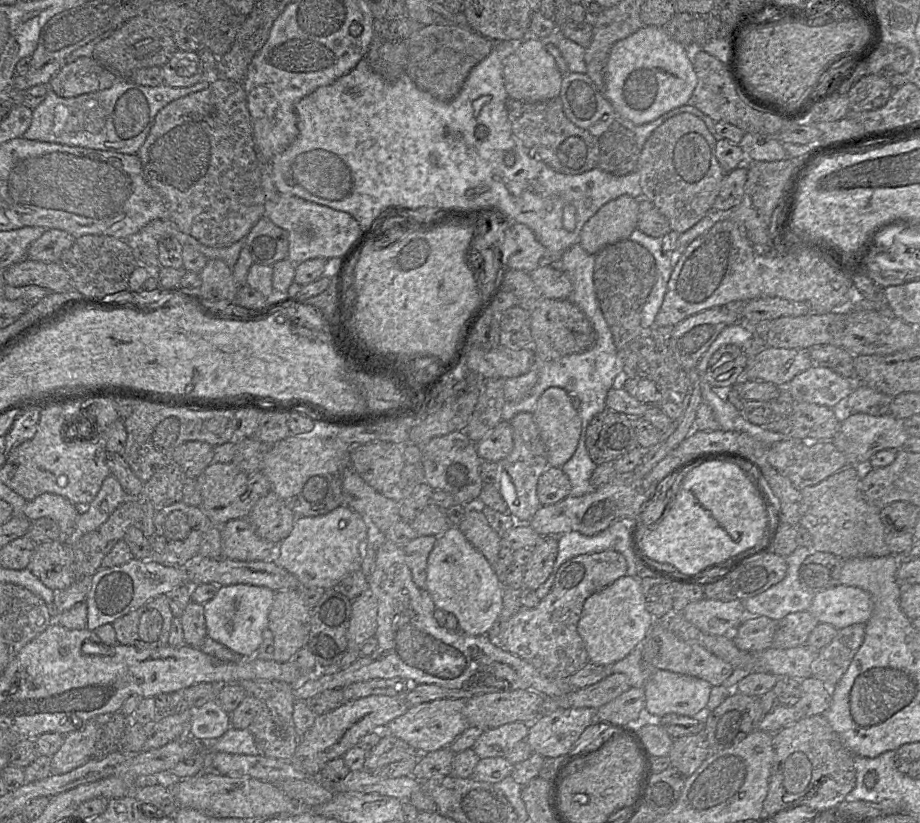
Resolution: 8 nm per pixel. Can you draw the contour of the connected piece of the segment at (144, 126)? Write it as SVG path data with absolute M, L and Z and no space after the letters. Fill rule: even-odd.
M204 79L194 86L187 88L171 88L163 84L156 87L146 87L136 85L129 80L117 80L113 86L106 90L83 94L73 98L58 97L48 86L46 97L33 110L32 123L22 138L98 151L135 155L145 142L154 123L155 116L160 110L175 100L206 90L211 84Z

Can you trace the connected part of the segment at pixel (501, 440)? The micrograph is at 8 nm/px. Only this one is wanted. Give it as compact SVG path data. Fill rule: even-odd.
M501 420L484 439L475 444L482 461L500 462L510 454L514 446L510 422Z

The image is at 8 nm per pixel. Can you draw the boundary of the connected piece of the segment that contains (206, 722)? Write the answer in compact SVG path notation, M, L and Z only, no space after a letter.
M217 700L192 710L190 736L196 740L219 738L231 727L230 714Z

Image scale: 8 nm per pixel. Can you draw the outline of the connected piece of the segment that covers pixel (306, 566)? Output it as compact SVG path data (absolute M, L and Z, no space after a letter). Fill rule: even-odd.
M346 505L318 516L297 517L291 533L277 547L275 561L294 575L302 588L334 588L346 575L361 569L363 546L368 538L365 519Z

